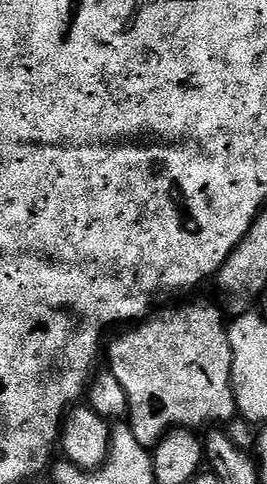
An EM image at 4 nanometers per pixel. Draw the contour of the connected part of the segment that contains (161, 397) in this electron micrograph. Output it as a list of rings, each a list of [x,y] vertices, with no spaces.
[[[188,302],[185,306],[172,305],[176,304],[168,304],[163,308],[157,309],[155,313],[143,319],[135,328],[129,329],[132,331],[130,331],[125,338],[118,339],[117,342],[113,344],[112,351],[110,351],[109,354],[107,351],[106,354],[106,362],[108,358],[107,369],[118,380],[118,384],[122,384],[122,388],[126,388],[130,419],[132,418],[132,422],[130,421],[130,429],[134,432],[138,444],[142,444],[149,448],[155,448],[156,445],[168,435],[170,430],[187,428],[196,432],[201,429],[199,426],[204,426],[203,428],[212,428],[217,424],[228,424],[232,419],[236,418],[238,414],[236,409],[236,397],[232,391],[232,349],[230,348],[230,340],[228,339],[228,326],[226,325],[225,311],[221,309],[217,303],[216,307],[212,302]]]

